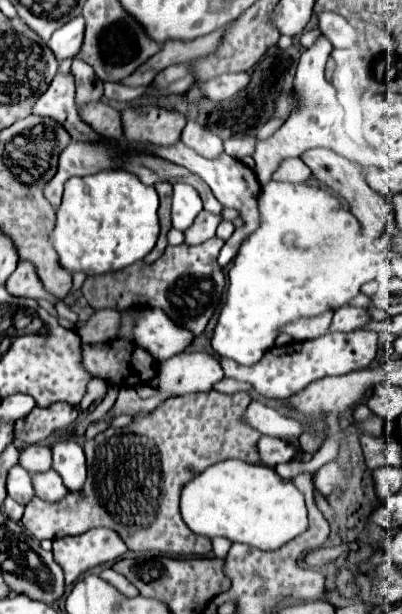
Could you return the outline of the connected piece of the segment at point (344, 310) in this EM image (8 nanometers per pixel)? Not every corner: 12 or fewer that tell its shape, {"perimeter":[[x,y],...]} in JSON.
{"perimeter":[[342,306],[330,332],[352,332],[372,320],[366,308]]}

